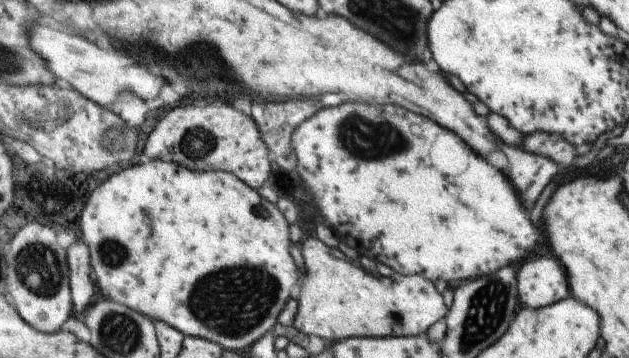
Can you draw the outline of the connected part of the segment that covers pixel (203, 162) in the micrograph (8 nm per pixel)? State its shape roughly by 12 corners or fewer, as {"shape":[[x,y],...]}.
{"shape":[[229,103],[175,108],[145,155],[227,170],[273,172],[258,123]]}

